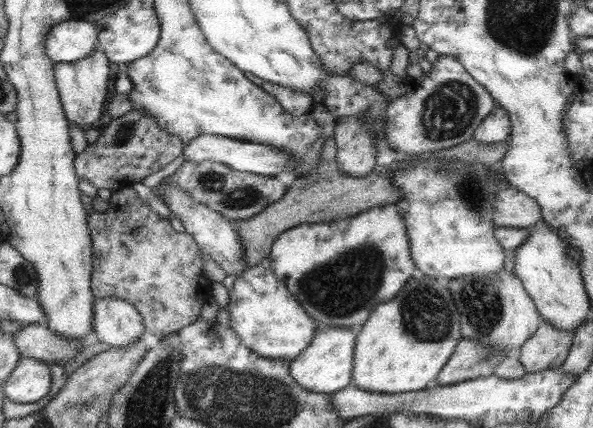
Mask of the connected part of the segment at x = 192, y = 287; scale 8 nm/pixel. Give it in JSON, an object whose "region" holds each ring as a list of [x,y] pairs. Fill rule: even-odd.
{"region":[[[132,188],[113,191],[105,212],[90,210],[88,227],[92,239],[91,291],[94,299],[117,298],[137,308],[145,331],[160,339],[195,323],[202,311],[203,303],[213,299],[209,289],[213,282],[204,273],[204,259],[195,239],[187,233],[177,233],[167,219],[161,219],[147,203],[137,197]]]}

